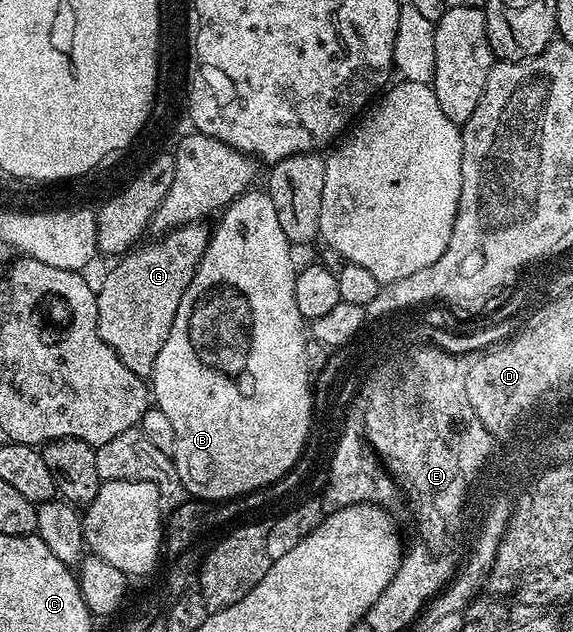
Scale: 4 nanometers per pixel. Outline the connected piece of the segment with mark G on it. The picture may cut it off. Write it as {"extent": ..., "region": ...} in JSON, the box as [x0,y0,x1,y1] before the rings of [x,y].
{"extent":[96,222,211,379],"region":[[[202,222],[179,226],[161,240],[150,240],[154,242],[121,255],[107,272],[102,287],[97,287],[96,324],[100,336],[104,344],[120,356],[124,368],[132,368],[136,376],[149,379],[153,375],[156,356],[160,356],[160,348],[164,348],[168,332],[172,332],[176,308],[180,308],[180,300],[192,284],[192,276],[196,276],[211,233],[211,227]]]}

